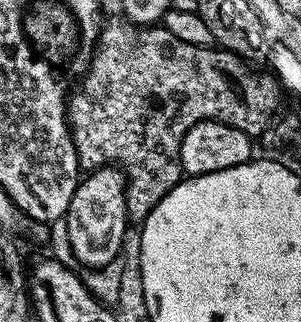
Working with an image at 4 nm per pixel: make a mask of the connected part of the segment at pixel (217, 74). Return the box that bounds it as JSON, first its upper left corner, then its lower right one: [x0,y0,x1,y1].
[67,20,283,223]

